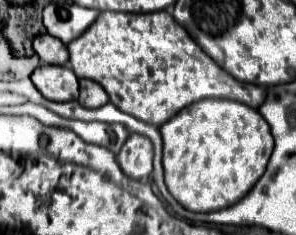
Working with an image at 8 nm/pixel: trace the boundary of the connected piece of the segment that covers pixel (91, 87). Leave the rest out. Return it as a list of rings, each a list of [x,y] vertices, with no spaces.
[[[83,78],[83,80],[79,80],[79,86],[81,86],[79,102],[81,102],[85,108],[99,108],[101,104],[107,104],[107,102],[109,102],[107,92],[105,92],[97,82],[91,82],[91,80]]]

